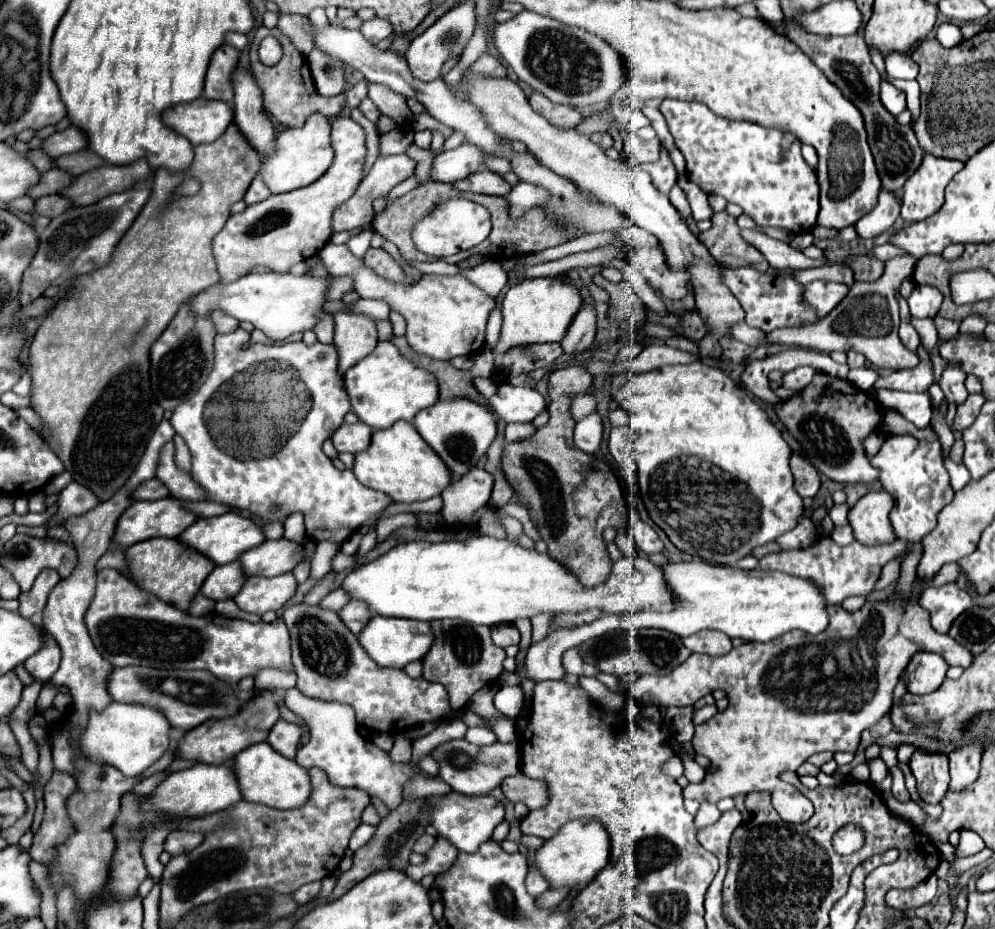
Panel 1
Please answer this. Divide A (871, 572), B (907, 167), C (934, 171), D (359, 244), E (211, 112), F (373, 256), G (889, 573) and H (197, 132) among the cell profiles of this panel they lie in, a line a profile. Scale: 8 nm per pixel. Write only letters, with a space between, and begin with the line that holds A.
A
B
C
D
E H
F
G

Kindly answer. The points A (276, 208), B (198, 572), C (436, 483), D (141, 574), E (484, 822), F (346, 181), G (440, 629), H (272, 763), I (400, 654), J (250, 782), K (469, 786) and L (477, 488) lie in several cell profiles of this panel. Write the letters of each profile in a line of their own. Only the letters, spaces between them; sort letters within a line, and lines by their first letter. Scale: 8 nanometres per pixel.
A F
B D
C
E
G
H J
I
K
L

